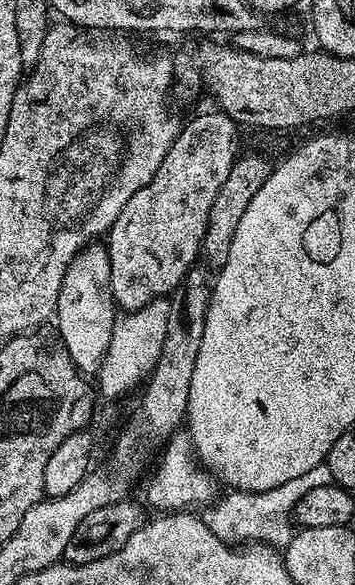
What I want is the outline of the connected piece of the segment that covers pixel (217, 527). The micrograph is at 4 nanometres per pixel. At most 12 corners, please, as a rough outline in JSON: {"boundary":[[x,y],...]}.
{"boundary":[[328,464],[260,493],[254,517],[224,499],[199,516],[219,539],[284,551],[291,510],[332,484]]}

